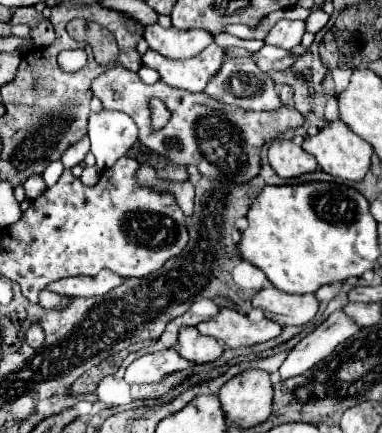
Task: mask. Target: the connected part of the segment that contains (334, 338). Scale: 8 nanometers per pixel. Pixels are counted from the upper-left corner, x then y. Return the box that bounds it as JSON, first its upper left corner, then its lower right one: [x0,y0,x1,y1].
[279,309,361,379]

